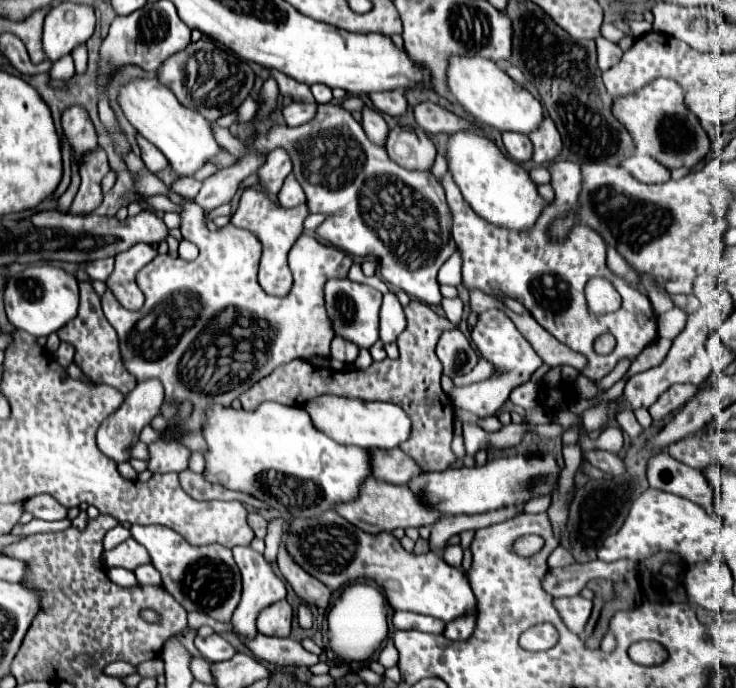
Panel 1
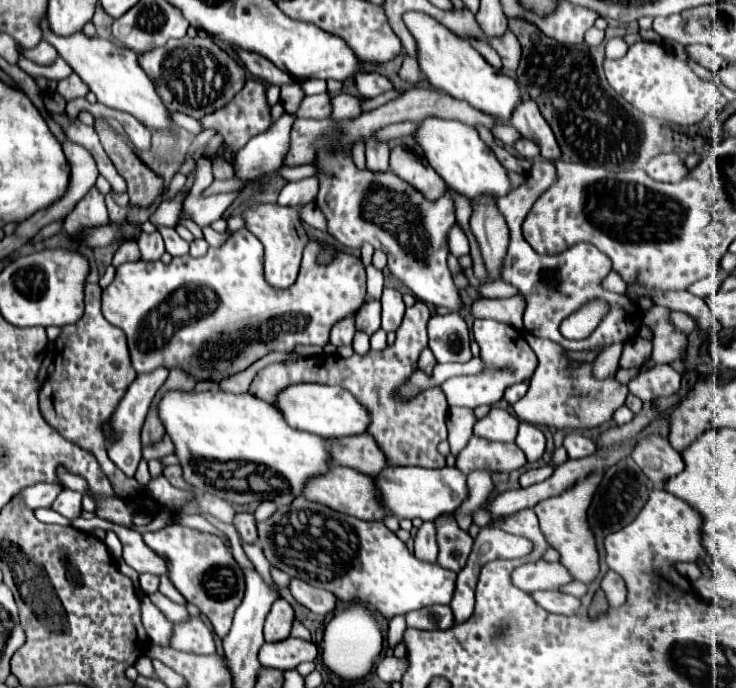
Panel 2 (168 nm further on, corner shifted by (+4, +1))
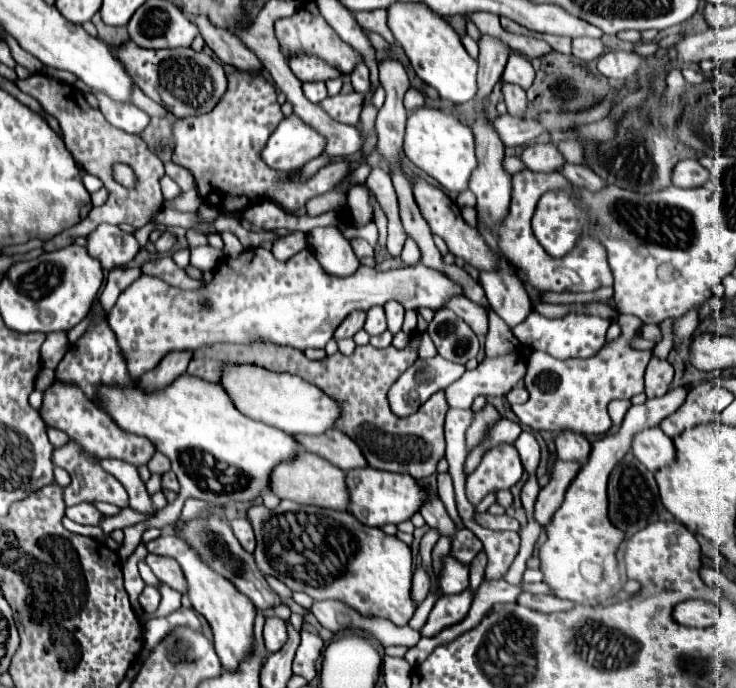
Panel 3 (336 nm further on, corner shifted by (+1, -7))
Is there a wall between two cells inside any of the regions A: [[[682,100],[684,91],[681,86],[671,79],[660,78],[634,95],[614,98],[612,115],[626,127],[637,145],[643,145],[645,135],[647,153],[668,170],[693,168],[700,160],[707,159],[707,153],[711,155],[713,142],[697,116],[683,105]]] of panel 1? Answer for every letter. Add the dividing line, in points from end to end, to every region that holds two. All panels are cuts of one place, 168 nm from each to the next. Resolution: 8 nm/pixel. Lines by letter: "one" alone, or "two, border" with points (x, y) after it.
A: one

